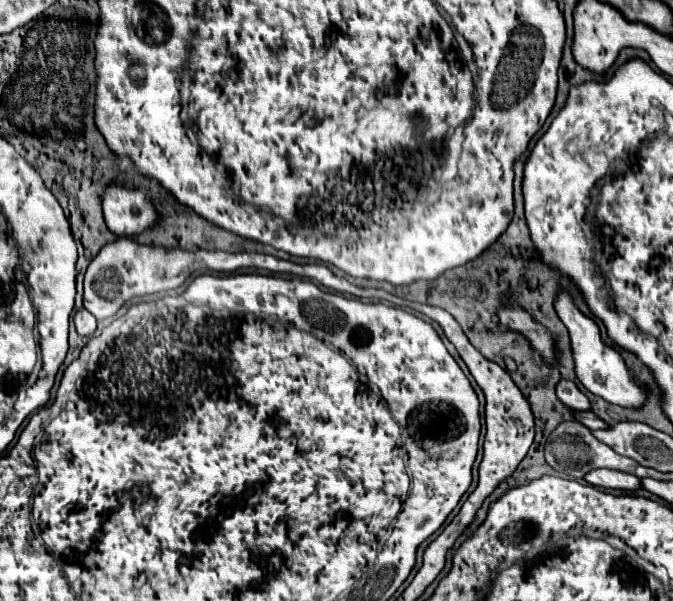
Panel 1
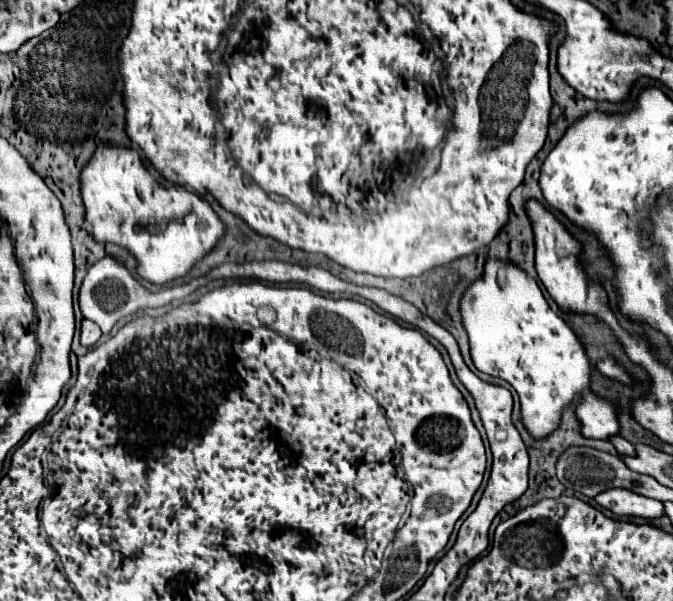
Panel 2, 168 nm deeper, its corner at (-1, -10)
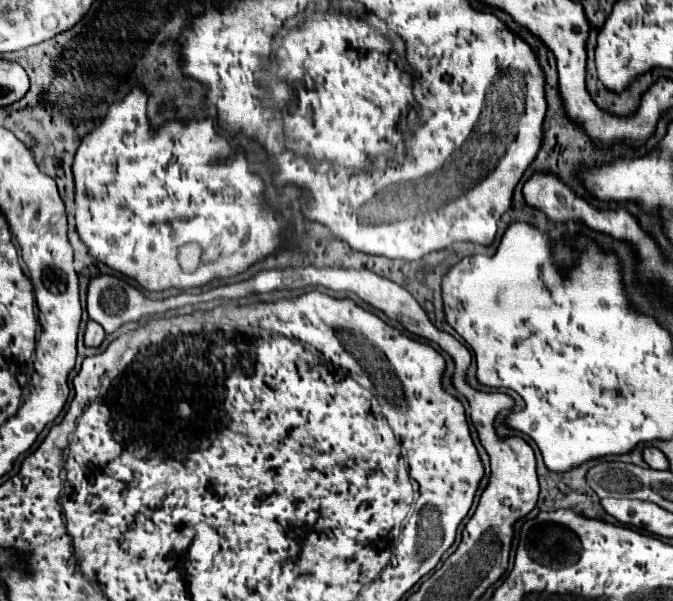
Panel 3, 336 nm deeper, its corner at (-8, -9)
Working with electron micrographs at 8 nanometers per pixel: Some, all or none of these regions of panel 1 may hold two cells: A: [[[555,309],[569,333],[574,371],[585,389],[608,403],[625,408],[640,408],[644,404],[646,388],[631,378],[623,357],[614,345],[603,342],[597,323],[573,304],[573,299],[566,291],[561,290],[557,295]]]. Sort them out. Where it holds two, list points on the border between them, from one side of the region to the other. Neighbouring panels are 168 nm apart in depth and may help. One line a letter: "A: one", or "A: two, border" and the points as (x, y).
A: one

